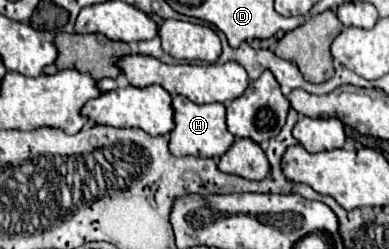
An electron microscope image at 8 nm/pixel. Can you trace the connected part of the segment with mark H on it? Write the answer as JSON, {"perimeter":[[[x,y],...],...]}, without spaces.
{"perimeter":[[[184,96],[172,98],[174,108],[174,128],[170,132],[168,150],[172,156],[200,156],[200,158],[220,158],[234,136],[226,128],[226,110],[222,104],[194,104]]]}

